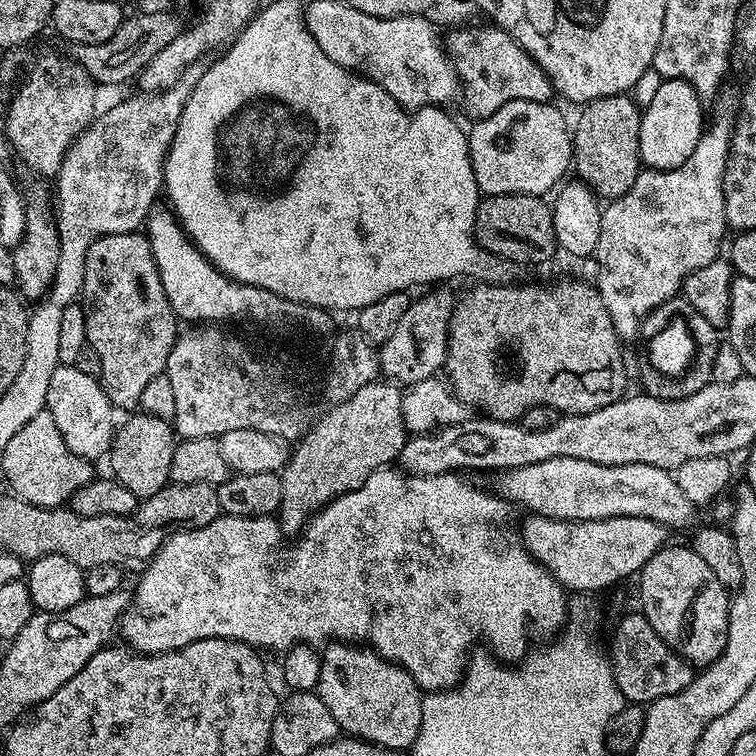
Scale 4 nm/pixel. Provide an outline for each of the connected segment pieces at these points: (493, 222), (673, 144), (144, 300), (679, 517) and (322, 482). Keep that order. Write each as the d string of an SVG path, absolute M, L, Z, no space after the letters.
M506 194L505 196L484 196L476 208L476 241L490 254L500 256L504 260L512 260L518 266L524 264L540 264L558 252L553 209L547 199L539 196L523 196L522 194Z
M661 79L659 83L640 113L638 146L645 169L665 172L682 166L694 154L694 146L698 146L698 138L706 127L706 108L704 112L701 96L685 80Z
M143 231L110 234L98 238L86 254L86 274L82 307L86 318L87 347L98 354L102 370L98 377L104 393L108 395L113 409L135 409L142 398L142 390L150 383L150 378L161 375L168 367L170 350L178 335L178 317L162 290L162 278L152 257L150 242Z
M546 458L546 462L534 462L532 466L518 466L510 468L499 473L500 488L505 500L513 505L528 508L529 513L538 516L549 516L550 518L558 518L559 520L601 520L602 518L618 518L619 516L633 516L634 518L646 518L653 520L659 524L663 524L670 530L680 528L683 524L688 524L692 520L692 515L698 512L697 505L690 502L690 498L686 498L686 494L678 487L675 475L667 468L659 468L658 466L646 466L645 464L627 464L626 466L602 466L598 462L585 462L583 458Z
M378 378L373 384L362 386L362 390L354 390L350 398L333 403L331 407L332 409L317 424L315 421L300 437L298 443L291 449L287 464L279 473L282 482L282 502L278 519L280 531L285 534L303 533L304 525L324 505L337 500L344 492L352 492L358 486L362 486L362 482L366 482L366 478L370 478L372 472L399 461L402 446L410 435L408 429L404 427L402 392L395 383Z

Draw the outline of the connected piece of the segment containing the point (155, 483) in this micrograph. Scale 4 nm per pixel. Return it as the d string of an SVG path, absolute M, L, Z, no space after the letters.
M132 414L125 424L121 423L112 438L112 448L107 454L106 463L112 467L111 475L126 490L136 497L143 498L158 494L169 484L170 460L174 458L178 440L169 421L143 414Z

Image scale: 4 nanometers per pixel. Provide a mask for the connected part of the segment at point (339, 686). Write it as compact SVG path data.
M332 642L323 649L320 658L320 673L315 691L326 702L326 710L334 714L341 733L364 740L367 744L377 744L383 748L411 749L418 738L422 726L422 689L410 678L410 674L400 664L383 660L377 652L355 642Z

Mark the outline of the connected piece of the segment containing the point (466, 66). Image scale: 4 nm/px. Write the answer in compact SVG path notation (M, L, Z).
M495 26L476 27L453 28L442 40L456 79L460 81L464 112L469 121L490 118L490 114L494 114L498 106L506 106L506 102L525 100L546 104L553 99L550 78L546 78L542 66L528 56L528 51L517 40Z

